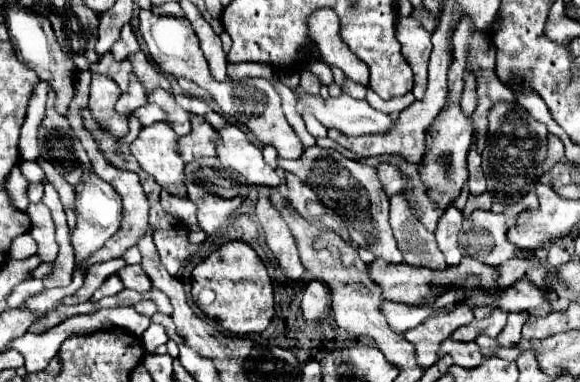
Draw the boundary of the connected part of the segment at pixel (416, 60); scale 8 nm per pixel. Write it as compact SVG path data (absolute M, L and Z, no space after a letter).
M398 18L396 36L398 42L402 44L402 56L414 70L414 78L422 80L422 82L414 82L414 90L412 90L416 100L422 100L426 90L426 78L428 78L428 70L426 70L428 58L432 52L430 34L426 34L426 30L422 30L422 26L414 22L414 18Z

